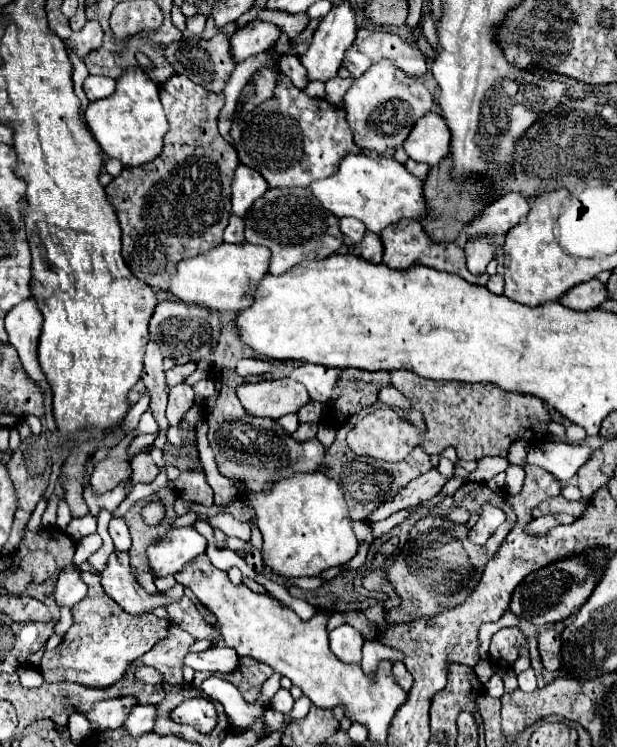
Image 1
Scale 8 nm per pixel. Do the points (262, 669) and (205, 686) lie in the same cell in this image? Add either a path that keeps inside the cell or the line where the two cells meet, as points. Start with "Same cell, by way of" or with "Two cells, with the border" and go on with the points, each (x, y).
Two cells, with the border (220, 675), (221, 678), (233, 683), (240, 690), (245, 700), (251, 701), (257, 699), (262, 685), (273, 675), (273, 672)

